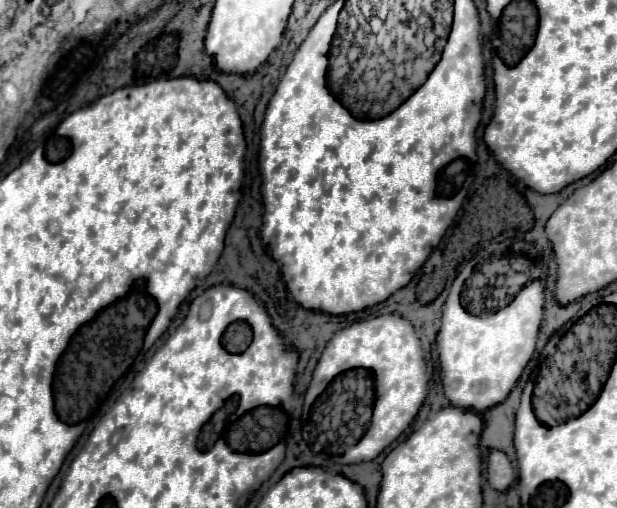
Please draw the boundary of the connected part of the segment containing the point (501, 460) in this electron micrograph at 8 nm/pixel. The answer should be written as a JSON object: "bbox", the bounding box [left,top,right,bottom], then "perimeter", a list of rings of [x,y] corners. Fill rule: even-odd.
{"bbox":[488,451,514,491],"perimeter":[[[490,451],[488,455],[488,481],[494,489],[506,491],[514,483],[514,469],[504,451]]]}

